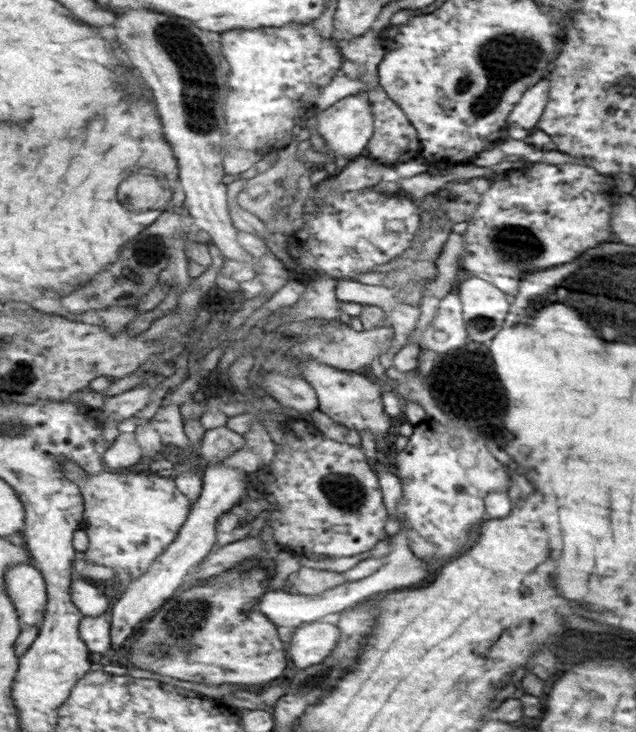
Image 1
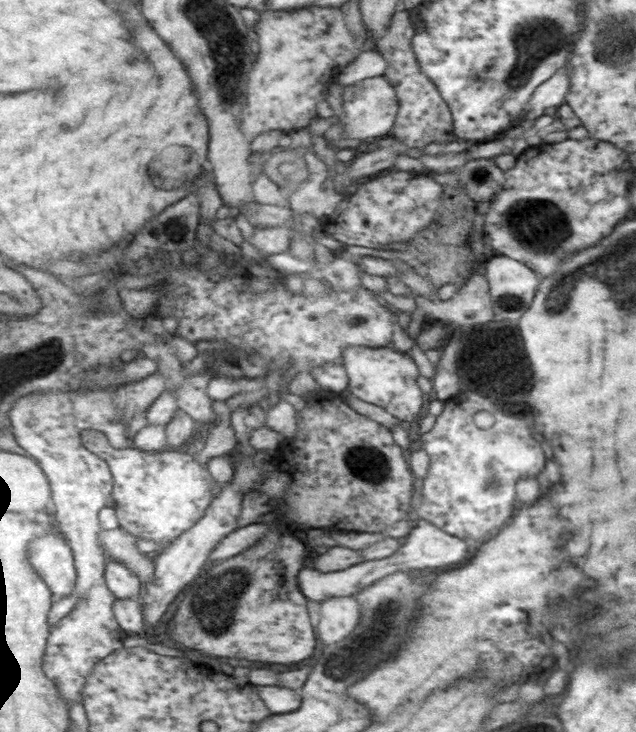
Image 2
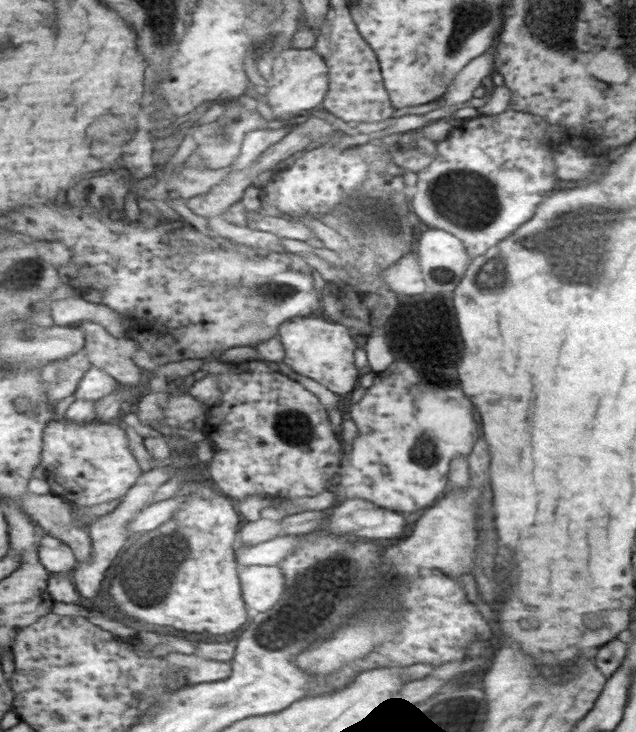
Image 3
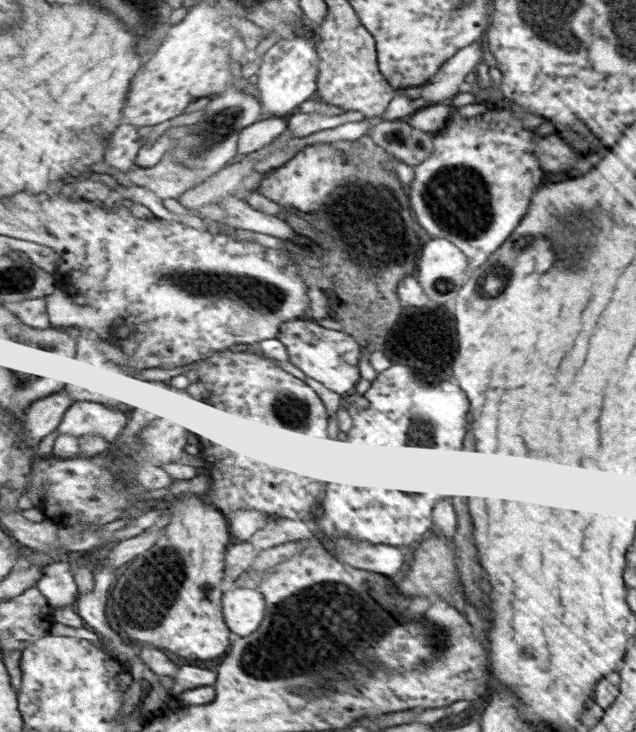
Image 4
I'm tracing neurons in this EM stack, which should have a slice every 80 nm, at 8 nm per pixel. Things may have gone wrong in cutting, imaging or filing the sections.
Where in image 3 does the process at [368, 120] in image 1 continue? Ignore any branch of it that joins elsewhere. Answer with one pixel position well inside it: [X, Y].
[300, 80]

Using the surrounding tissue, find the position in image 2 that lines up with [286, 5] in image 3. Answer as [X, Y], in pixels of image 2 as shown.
[348, 34]

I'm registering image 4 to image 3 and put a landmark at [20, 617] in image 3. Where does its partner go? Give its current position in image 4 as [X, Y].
[27, 640]

